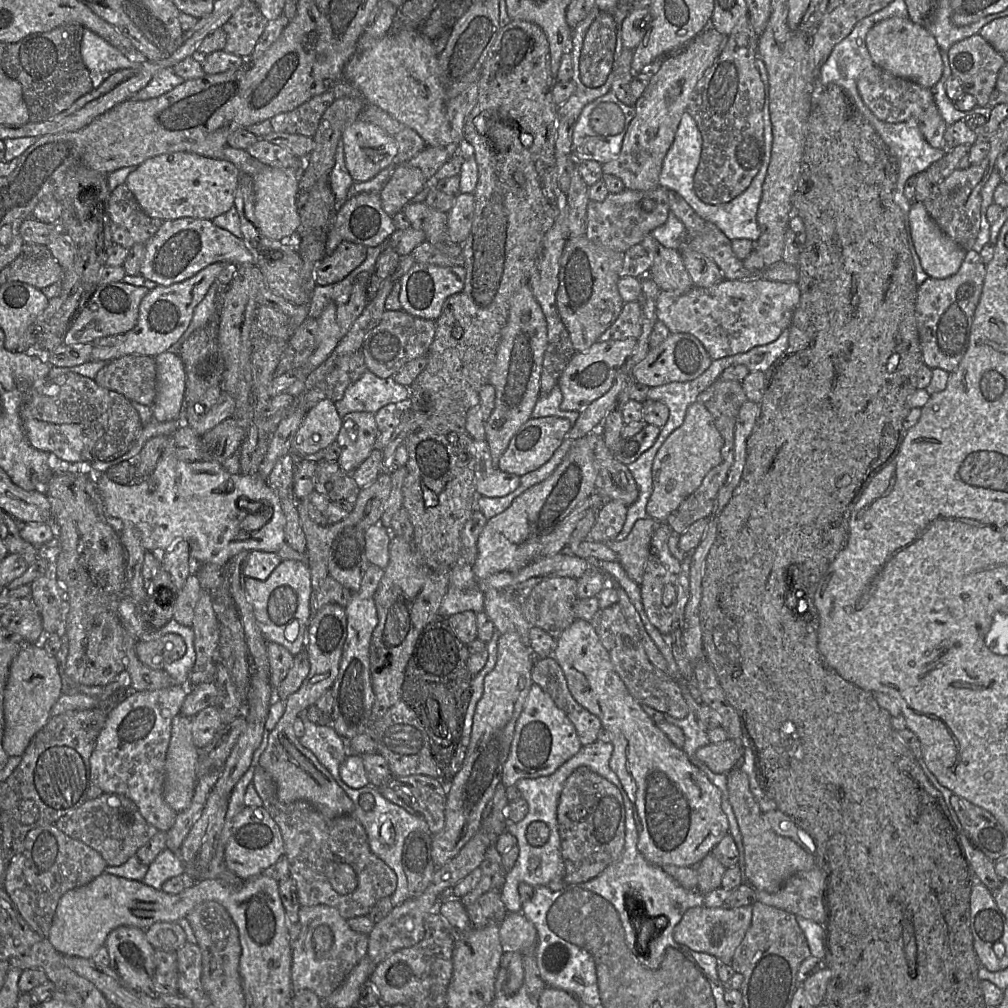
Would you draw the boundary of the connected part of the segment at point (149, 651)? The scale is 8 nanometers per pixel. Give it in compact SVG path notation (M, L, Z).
M169 633L159 639L139 639L135 650L138 659L145 666L161 669L163 664L172 663L182 658L186 651L186 645L179 635Z

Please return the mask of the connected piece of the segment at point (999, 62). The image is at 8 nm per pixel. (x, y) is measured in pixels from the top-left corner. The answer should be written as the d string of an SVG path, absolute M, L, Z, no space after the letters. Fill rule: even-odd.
M978 33L953 44L948 51L948 57L951 72L960 80L964 92L976 98L977 106L988 106L990 95L996 89L999 71L1007 62L1005 55Z

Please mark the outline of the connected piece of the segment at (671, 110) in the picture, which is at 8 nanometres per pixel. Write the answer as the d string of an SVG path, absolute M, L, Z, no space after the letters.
M710 25L685 48L666 56L660 67L650 73L649 84L634 105L635 116L621 151L614 160L602 165L603 175L619 179L624 190L648 191L659 186L663 160L673 144L681 117L687 111L697 83L719 56L726 37Z

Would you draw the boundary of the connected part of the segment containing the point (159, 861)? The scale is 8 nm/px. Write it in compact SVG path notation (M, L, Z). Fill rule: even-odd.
M165 849L155 858L144 876L142 882L154 889L161 887L168 879L181 875L187 866L181 861L178 853Z

